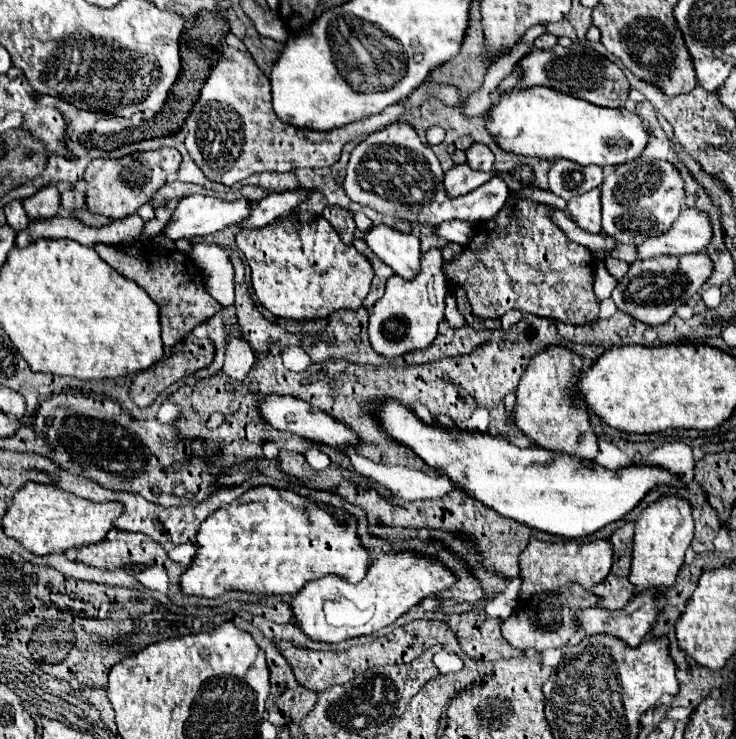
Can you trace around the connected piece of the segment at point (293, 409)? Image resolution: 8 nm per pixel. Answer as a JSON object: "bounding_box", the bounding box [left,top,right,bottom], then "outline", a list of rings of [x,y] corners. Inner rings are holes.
{"bounding_box":[259,396,359,448],"outline":[[[263,396],[263,400],[259,400],[259,416],[263,416],[263,420],[267,420],[267,424],[273,426],[275,430],[291,432],[291,434],[297,434],[297,436],[313,440],[313,442],[329,444],[333,448],[355,446],[359,440],[359,436],[355,432],[351,432],[347,426],[333,420],[329,414],[321,412],[319,408],[307,404],[305,400],[299,400],[297,396]]]}

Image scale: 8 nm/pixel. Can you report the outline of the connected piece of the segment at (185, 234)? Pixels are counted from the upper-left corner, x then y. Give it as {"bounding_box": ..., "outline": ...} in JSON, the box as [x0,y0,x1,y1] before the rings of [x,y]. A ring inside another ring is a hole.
{"bounding_box":[163,194,253,240],"outline":[[[199,194],[185,196],[185,198],[179,200],[177,208],[173,210],[171,222],[165,224],[163,234],[169,236],[171,240],[179,240],[179,238],[189,240],[189,238],[195,238],[195,236],[213,234],[213,232],[223,230],[227,226],[237,226],[247,218],[247,212],[251,210],[251,204],[253,202],[247,200],[247,198],[239,198],[235,202],[225,202],[225,200],[219,200],[219,198],[213,198],[213,196],[199,196]]]}

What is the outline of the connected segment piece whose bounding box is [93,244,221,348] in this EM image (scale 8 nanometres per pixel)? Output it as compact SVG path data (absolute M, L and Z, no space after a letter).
M95 244L93 246L99 256L111 264L119 274L123 274L127 280L133 280L139 284L147 294L157 302L159 306L159 322L161 322L161 340L165 348L175 346L179 340L183 340L197 324L205 322L209 316L217 314L221 310L221 304L209 296L205 290L205 282L199 274L199 270L193 266L189 256L183 252L149 252L149 256L131 256L127 252L121 252L117 246L105 246L105 244Z

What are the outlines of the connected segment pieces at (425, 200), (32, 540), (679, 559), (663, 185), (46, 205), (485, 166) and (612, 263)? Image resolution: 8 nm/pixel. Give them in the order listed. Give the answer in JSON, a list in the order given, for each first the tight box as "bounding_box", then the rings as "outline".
[{"bounding_box":[343,120,509,228],"outline":[[[397,120],[387,128],[369,134],[359,142],[349,158],[343,192],[349,200],[373,208],[383,216],[395,216],[411,224],[437,228],[447,220],[485,222],[493,218],[505,204],[509,188],[501,178],[491,178],[479,188],[451,198],[443,188],[443,170],[433,150],[421,142],[413,124]]]},{"bounding_box":[3,482,125,556],"outline":[[[27,482],[19,492],[15,492],[3,518],[3,530],[7,536],[21,542],[29,552],[45,556],[51,552],[67,552],[69,548],[81,548],[103,540],[123,510],[125,508],[121,502],[83,500],[71,492],[59,490],[59,486],[53,484]]]},{"bounding_box":[629,496,693,592],"outline":[[[659,496],[649,504],[635,522],[633,538],[633,564],[629,580],[635,584],[637,592],[643,592],[649,586],[669,588],[675,584],[677,572],[683,564],[685,550],[693,540],[693,506],[679,496]]]},{"bounding_box":[601,160,685,246],"outline":[[[639,160],[621,164],[611,176],[603,180],[601,204],[603,204],[603,230],[621,244],[639,246],[643,240],[659,236],[671,228],[681,212],[685,200],[683,178],[679,170],[667,160]]]},{"bounding_box":[23,184,59,220],"outline":[[[53,184],[39,188],[33,196],[23,200],[23,208],[31,220],[45,220],[57,214],[59,210],[59,192]]]},{"bounding_box":[467,142,495,172],"outline":[[[475,142],[475,144],[467,150],[467,164],[469,164],[473,170],[491,172],[493,162],[495,162],[493,152],[491,152],[485,144],[481,144],[481,142]]]},{"bounding_box":[605,256,629,280],"outline":[[[611,256],[605,260],[605,266],[611,272],[611,276],[615,276],[617,280],[621,280],[625,276],[627,268],[629,268],[629,264],[625,260],[617,260],[617,258],[611,258]]]}]

